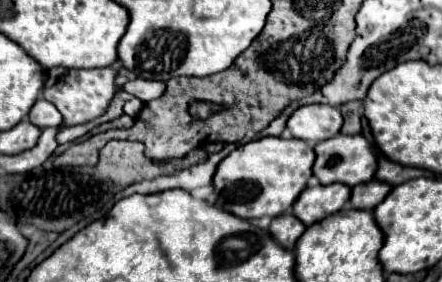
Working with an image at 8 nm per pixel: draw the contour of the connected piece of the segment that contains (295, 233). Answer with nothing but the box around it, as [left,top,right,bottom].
[269,214,305,250]

